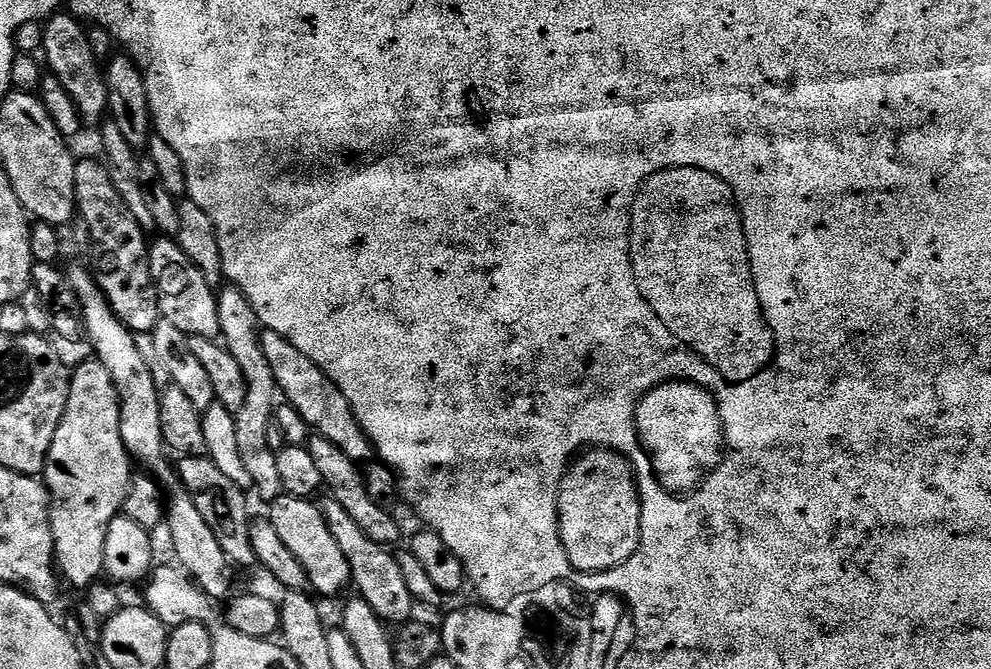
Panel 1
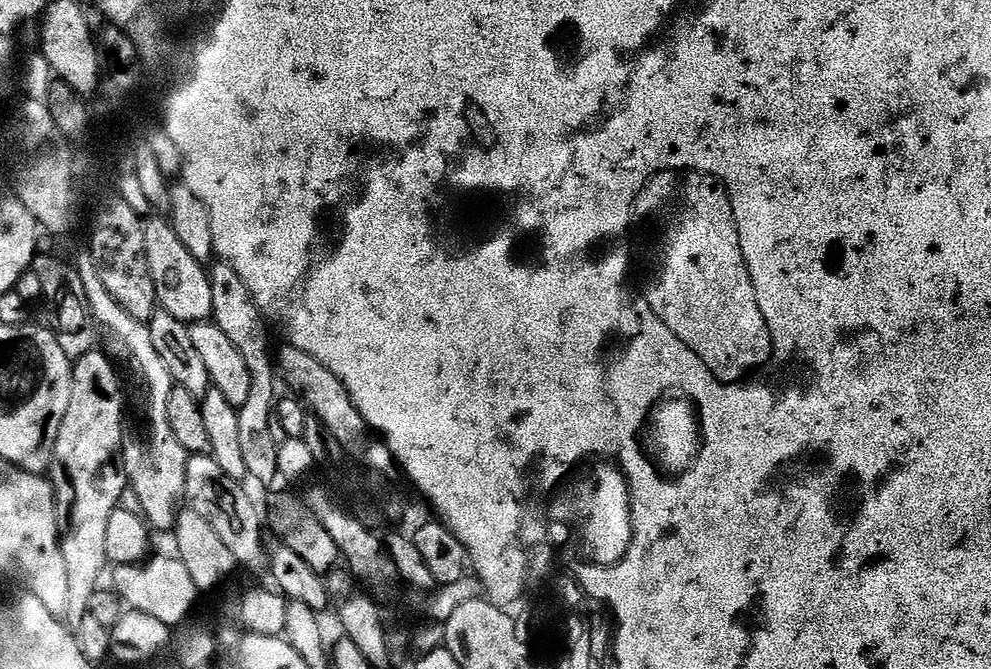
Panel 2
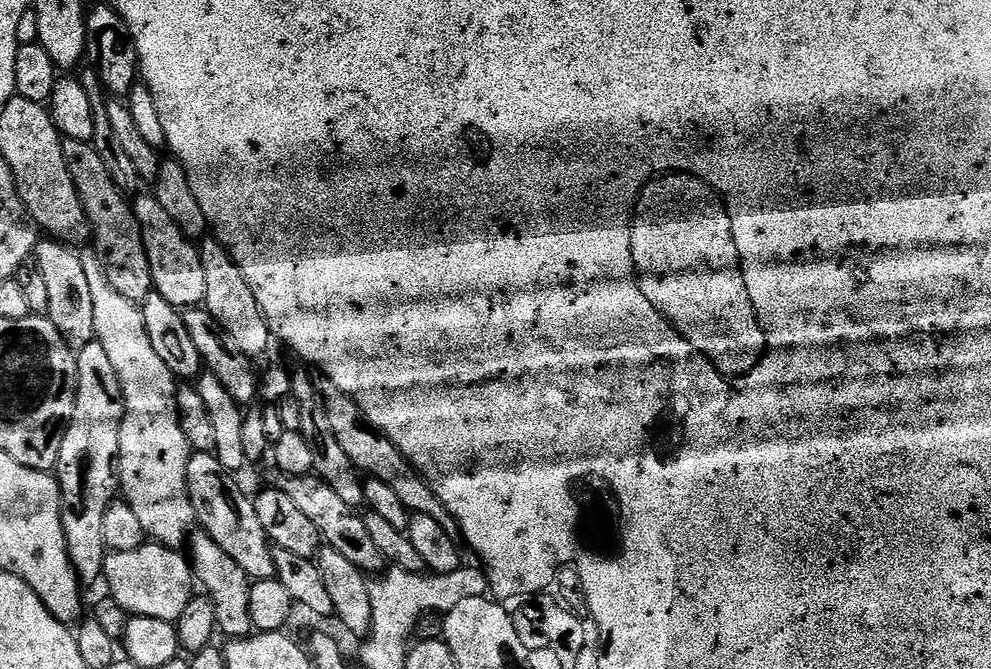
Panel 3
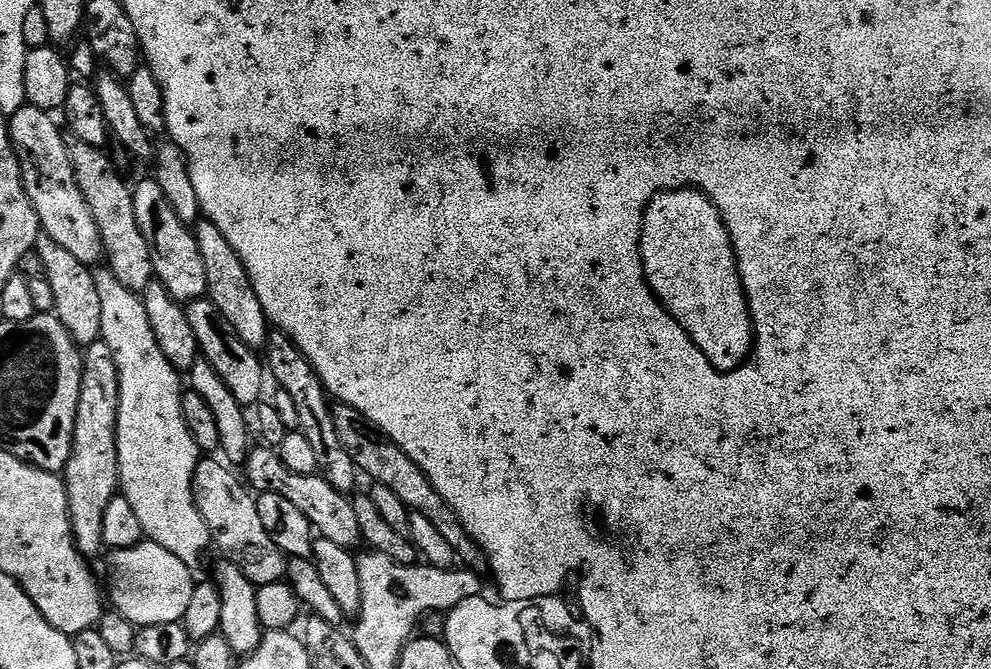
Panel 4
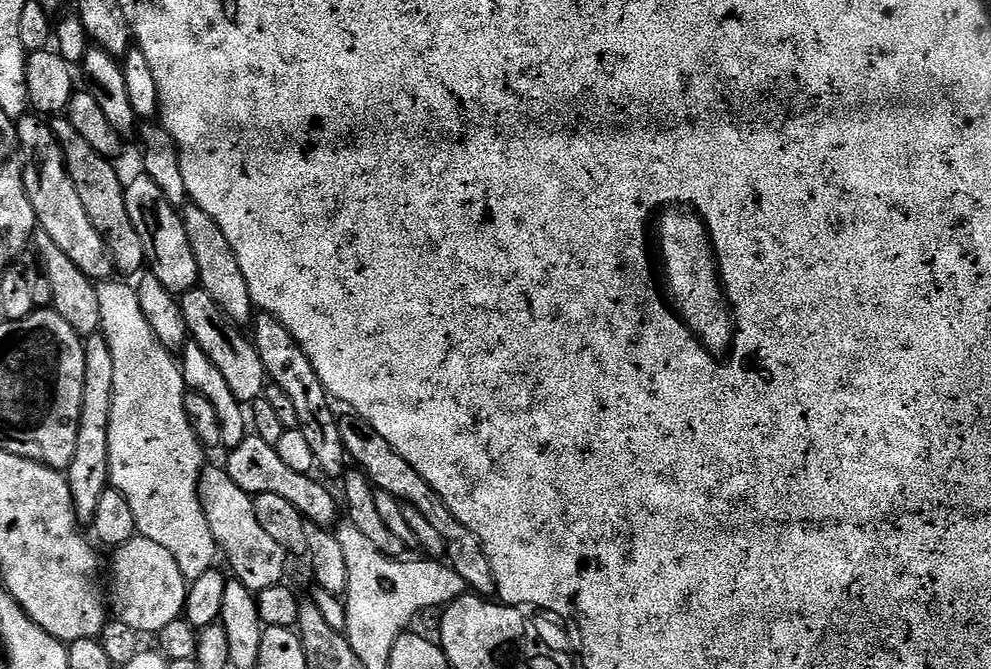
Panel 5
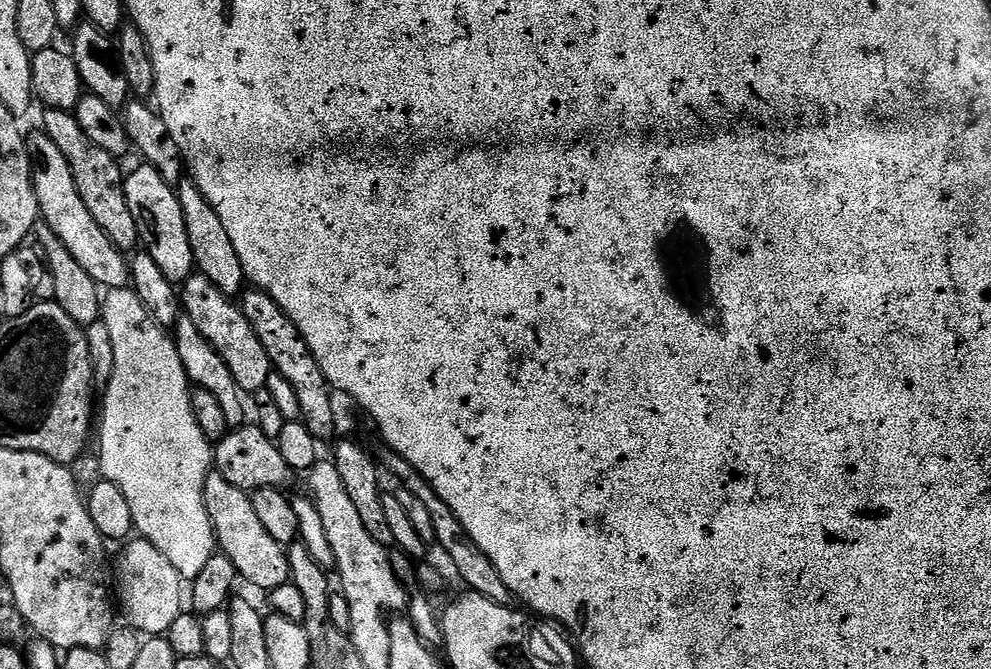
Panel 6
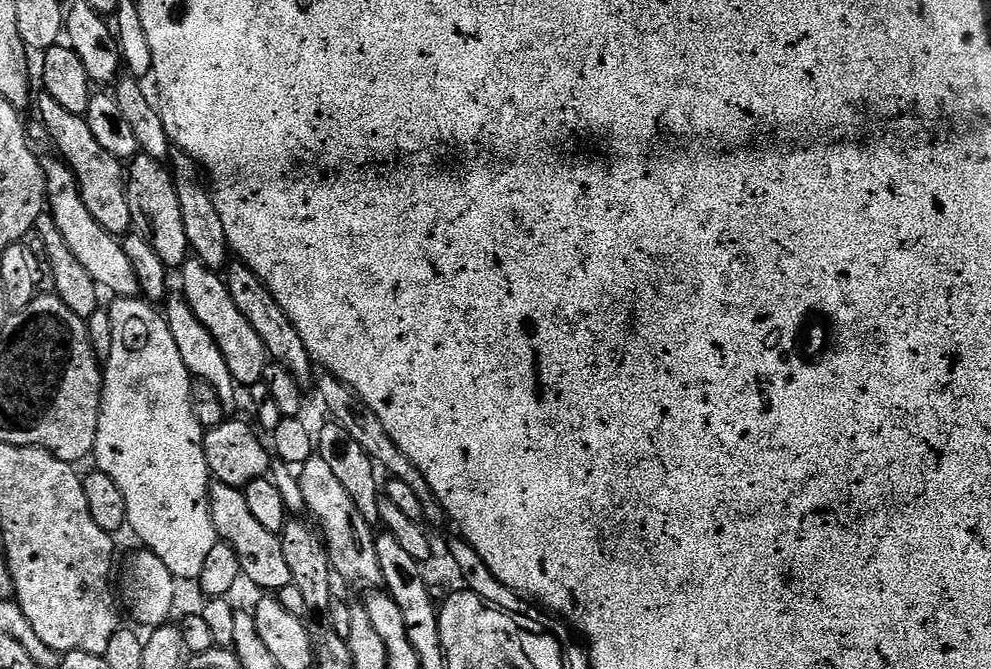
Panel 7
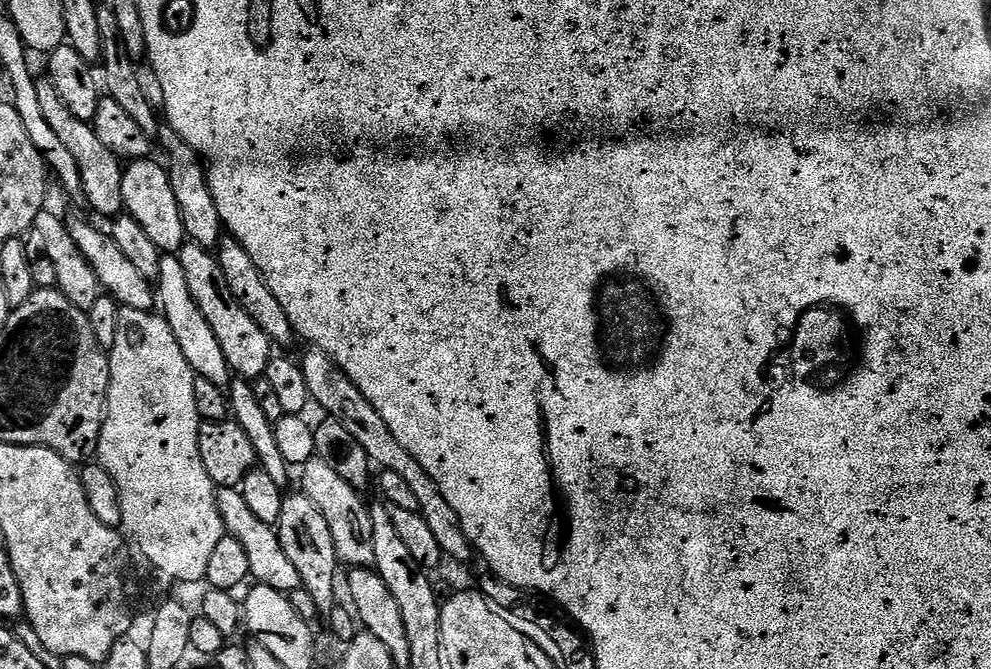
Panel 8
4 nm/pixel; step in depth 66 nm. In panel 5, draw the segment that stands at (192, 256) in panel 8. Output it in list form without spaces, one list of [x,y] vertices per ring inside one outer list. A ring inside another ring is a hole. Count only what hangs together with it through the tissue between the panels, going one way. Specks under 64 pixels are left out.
[[[199,286],[183,293],[179,301],[182,306],[182,318],[186,318],[189,337],[202,346],[202,350],[206,350],[210,360],[218,366],[222,378],[226,378],[226,382],[229,383],[230,390],[234,390],[234,398],[248,406],[252,401],[265,395],[269,379],[255,344],[245,333],[244,336],[240,333],[243,331],[232,323],[232,319],[224,313],[218,302]]]

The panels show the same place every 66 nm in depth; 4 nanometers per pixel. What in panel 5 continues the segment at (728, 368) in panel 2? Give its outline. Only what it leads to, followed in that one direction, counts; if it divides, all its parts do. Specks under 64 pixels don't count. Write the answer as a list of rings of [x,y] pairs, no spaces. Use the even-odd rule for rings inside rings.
[[[672,206],[659,213],[654,240],[660,243],[660,260],[664,263],[662,284],[675,311],[700,341],[707,341],[708,316],[727,317],[730,312],[728,297],[724,295],[724,286],[720,283],[720,265],[716,261],[716,250],[707,225],[695,211],[684,206]]]

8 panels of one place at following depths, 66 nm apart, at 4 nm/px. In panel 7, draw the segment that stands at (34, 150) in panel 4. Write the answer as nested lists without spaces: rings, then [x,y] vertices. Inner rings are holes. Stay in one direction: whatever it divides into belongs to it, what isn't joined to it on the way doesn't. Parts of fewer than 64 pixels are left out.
[[[55,159],[43,161],[46,190],[48,191],[46,204],[56,225],[62,230],[66,244],[70,246],[72,253],[78,258],[78,262],[82,262],[82,266],[86,266],[86,270],[101,289],[109,288],[113,292],[111,295],[116,298],[139,297],[141,295],[140,279],[134,272],[132,260],[126,258],[123,243],[107,232],[105,228],[98,226],[98,222],[94,222],[90,210],[86,210],[86,202],[82,202],[80,197],[80,187],[76,176],[63,159]]]

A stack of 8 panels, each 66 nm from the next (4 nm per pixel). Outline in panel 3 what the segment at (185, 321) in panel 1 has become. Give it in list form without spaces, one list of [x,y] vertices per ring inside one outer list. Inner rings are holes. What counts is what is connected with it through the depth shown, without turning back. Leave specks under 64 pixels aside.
[[[137,195],[134,200],[136,221],[144,231],[144,245],[146,246],[146,258],[150,258],[150,274],[152,286],[170,306],[187,310],[203,305],[206,294],[206,274],[202,271],[202,258],[200,249],[187,236],[174,226],[174,218],[166,214],[162,202],[156,200],[155,195]]]

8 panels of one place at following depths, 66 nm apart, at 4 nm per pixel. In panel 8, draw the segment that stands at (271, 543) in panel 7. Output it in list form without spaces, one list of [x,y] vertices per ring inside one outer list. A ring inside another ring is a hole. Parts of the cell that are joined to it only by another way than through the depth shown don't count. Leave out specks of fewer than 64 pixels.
[[[221,487],[216,494],[216,505],[227,535],[238,538],[242,546],[246,546],[246,556],[250,558],[250,576],[256,584],[265,584],[285,594],[292,594],[295,588],[301,587],[300,575],[294,568],[294,562],[290,562],[290,558],[286,558],[286,550],[282,550],[279,531],[273,525],[262,522],[262,518],[250,510],[239,487]]]

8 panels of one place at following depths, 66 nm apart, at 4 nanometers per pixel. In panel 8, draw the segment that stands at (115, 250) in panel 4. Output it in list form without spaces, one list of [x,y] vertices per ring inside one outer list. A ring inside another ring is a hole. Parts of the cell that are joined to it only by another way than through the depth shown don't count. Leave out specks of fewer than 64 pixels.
[[[37,79],[36,89],[38,90],[38,102],[42,105],[42,114],[46,117],[46,122],[54,129],[54,134],[62,138],[66,150],[74,154],[74,162],[80,171],[82,193],[88,198],[89,204],[100,216],[115,218],[125,211],[124,194],[122,192],[122,180],[124,178],[125,165],[119,156],[116,156],[106,146],[102,146],[102,138],[93,130],[91,123],[74,114],[62,98],[51,79]]]

